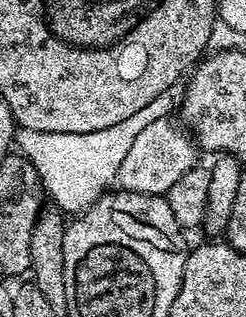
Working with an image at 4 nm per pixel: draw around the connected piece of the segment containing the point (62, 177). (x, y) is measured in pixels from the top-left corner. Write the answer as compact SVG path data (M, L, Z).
M182 83L169 86L169 90L153 98L149 106L137 110L133 118L125 118L125 122L117 122L117 126L109 126L109 130L73 134L72 132L34 132L28 128L19 128L18 151L26 156L29 162L33 162L37 174L45 185L46 195L50 199L52 196L56 200L52 201L64 213L82 213L116 183L121 162L125 162L125 154L129 154L129 146L137 142L137 134L141 134L145 126L153 126L153 122L168 119L172 115L171 111L174 108L176 111L182 105L183 89Z

